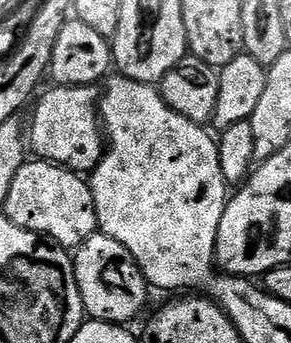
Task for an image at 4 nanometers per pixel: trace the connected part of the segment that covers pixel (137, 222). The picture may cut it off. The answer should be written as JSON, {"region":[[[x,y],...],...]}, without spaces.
{"region":[[[115,77],[116,79],[109,78],[107,80],[108,88],[105,86],[102,91],[102,98],[100,101],[100,106],[98,108],[98,114],[102,120],[102,130],[106,136],[106,150],[104,156],[100,159],[100,164],[90,172],[90,186],[92,189],[92,196],[94,197],[94,205],[96,206],[96,221],[99,227],[99,230],[105,235],[109,235],[114,241],[118,241],[122,245],[126,245],[126,249],[134,257],[134,261],[140,266],[141,273],[144,274],[145,283],[151,285],[153,288],[156,287],[160,291],[180,291],[176,293],[184,293],[187,287],[196,287],[199,283],[204,283],[208,278],[211,277],[212,271],[214,272],[214,260],[216,258],[216,238],[218,237],[218,225],[222,221],[222,213],[226,209],[230,198],[230,184],[223,177],[222,171],[222,161],[219,160],[219,145],[215,138],[208,136],[203,126],[201,124],[190,121],[186,117],[182,117],[182,113],[174,113],[174,109],[170,109],[170,105],[166,105],[163,95],[160,94],[159,90],[155,86],[139,83],[138,81],[130,81],[129,79],[123,77]]]}

